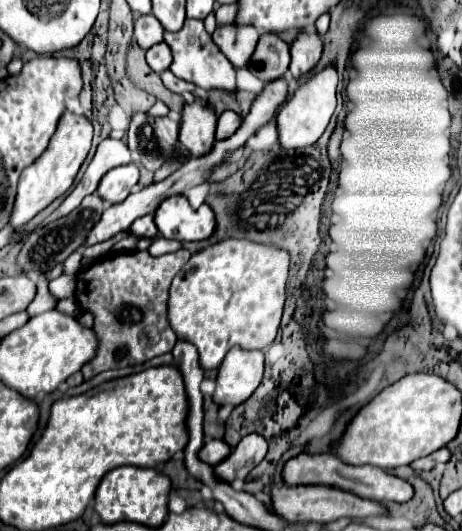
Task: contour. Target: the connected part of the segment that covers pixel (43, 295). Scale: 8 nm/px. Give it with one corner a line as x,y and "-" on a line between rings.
44,273
44,275
38,277
38,293
36,293
34,301
28,305
26,311
28,311
30,317
36,317
38,313
54,309
56,303
58,303
58,299
48,291
48,273

